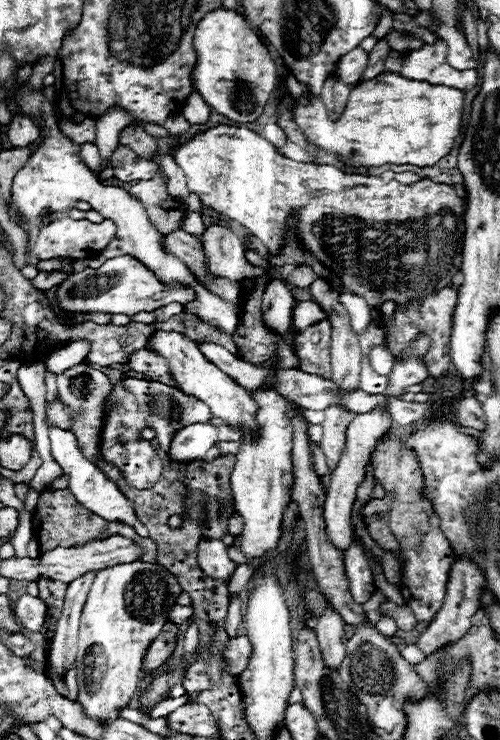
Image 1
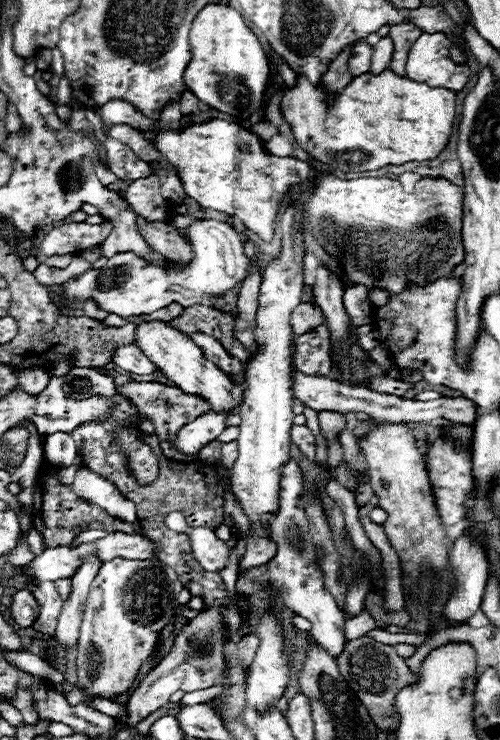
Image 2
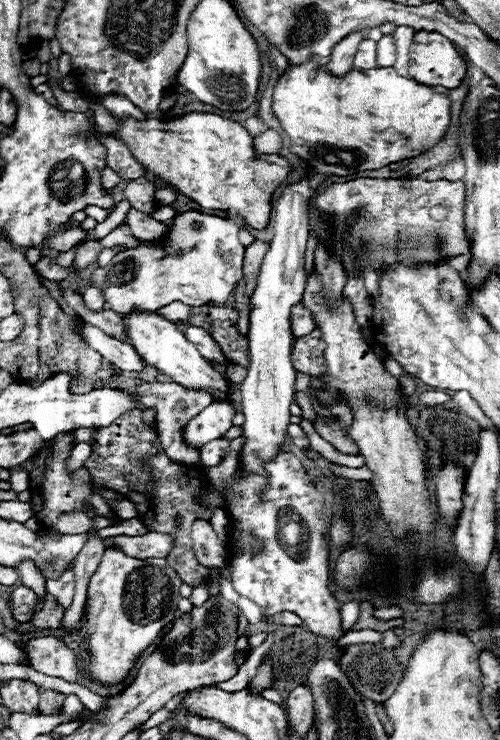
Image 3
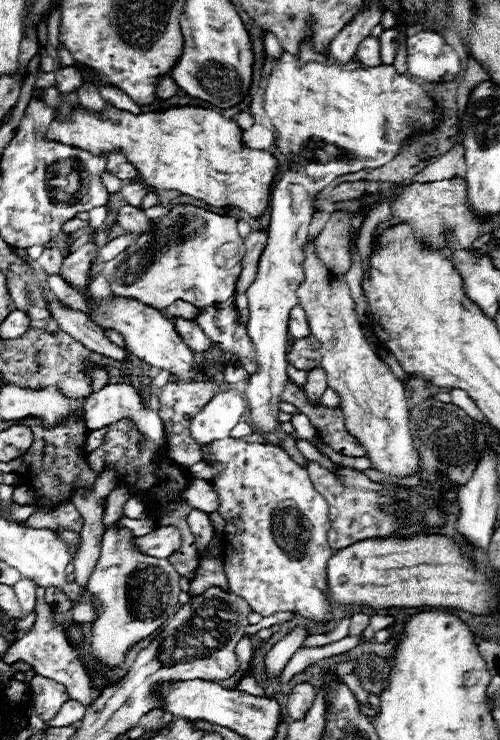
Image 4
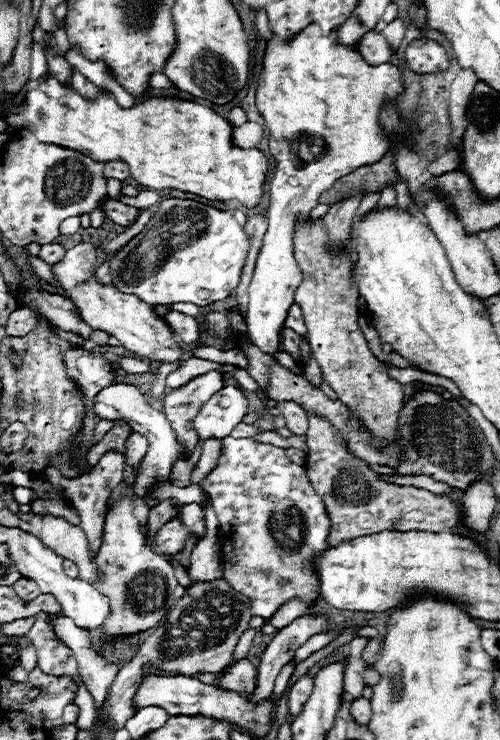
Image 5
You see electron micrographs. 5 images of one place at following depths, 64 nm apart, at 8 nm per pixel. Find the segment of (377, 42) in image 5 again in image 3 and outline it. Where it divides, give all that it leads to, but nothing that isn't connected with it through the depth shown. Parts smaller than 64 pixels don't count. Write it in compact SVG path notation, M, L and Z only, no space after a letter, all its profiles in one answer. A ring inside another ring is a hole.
M362 40L360 42L360 48L354 56L352 66L358 70L368 70L368 68L376 66L376 42L374 40Z

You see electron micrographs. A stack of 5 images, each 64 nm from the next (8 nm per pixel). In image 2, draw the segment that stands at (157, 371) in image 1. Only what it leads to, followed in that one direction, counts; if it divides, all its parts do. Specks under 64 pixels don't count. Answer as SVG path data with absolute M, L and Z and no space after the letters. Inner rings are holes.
M128 344L128 346L118 346L114 350L114 356L112 356L112 362L126 370L126 372L132 372L132 374L150 374L154 370L158 370L142 352L136 344Z

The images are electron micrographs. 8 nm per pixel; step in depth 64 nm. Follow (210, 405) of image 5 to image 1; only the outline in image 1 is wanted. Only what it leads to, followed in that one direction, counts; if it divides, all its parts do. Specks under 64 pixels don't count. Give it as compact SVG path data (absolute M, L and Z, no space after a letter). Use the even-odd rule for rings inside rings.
M210 420L190 424L176 432L168 456L176 462L192 462L196 458L204 458L208 448L212 448L216 442L216 424L212 424Z

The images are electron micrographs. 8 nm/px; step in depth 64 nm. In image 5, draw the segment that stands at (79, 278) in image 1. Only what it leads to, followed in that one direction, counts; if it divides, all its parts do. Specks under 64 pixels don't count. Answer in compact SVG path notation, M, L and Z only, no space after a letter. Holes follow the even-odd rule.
M166 198L156 206L154 216L144 226L144 230L136 234L114 258L112 284L120 292L134 294L142 302L152 306L156 304L164 306L176 302L192 302L196 306L208 306L212 302L228 298L230 292L238 286L248 250L250 250L250 238L242 230L242 226L234 222L234 216L230 212L200 204L196 200Z

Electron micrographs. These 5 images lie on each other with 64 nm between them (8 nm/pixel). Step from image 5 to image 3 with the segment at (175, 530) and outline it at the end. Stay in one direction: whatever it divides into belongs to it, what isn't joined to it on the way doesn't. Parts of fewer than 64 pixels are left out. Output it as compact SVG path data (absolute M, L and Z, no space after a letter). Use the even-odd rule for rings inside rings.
M148 532L144 536L114 536L106 538L104 544L118 544L126 554L136 558L166 558L168 552L174 546L174 540L170 534L162 532Z

